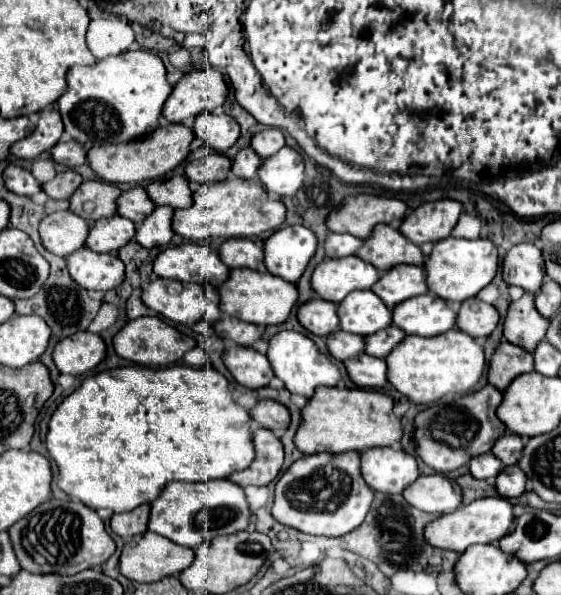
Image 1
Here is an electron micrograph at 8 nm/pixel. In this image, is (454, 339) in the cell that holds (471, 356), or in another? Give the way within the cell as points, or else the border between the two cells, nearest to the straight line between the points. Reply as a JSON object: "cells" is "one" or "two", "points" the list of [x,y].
{"cells":"one","points":[[466,343]]}

